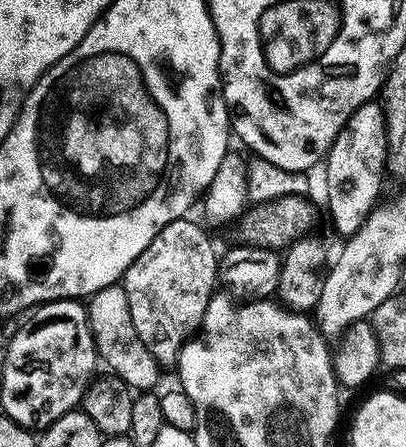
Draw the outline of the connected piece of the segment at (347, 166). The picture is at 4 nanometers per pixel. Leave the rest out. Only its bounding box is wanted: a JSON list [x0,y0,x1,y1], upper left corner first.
[325,101,387,237]

